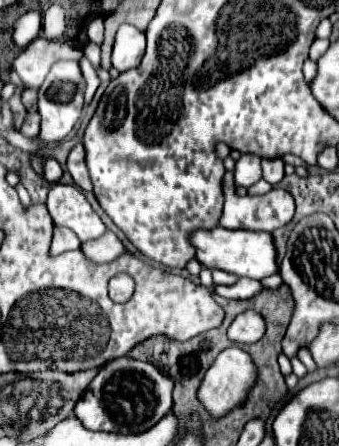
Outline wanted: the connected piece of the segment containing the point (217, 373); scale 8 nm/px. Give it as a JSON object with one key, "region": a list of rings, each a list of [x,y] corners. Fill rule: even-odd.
{"region":[[[231,346],[227,350],[223,350],[215,362],[211,364],[211,368],[207,370],[199,390],[197,390],[197,400],[201,402],[201,406],[209,412],[209,416],[213,420],[225,418],[229,412],[233,412],[237,406],[241,406],[247,398],[249,392],[253,390],[253,386],[257,384],[257,366],[253,362],[253,358],[243,352],[237,346]]]}

